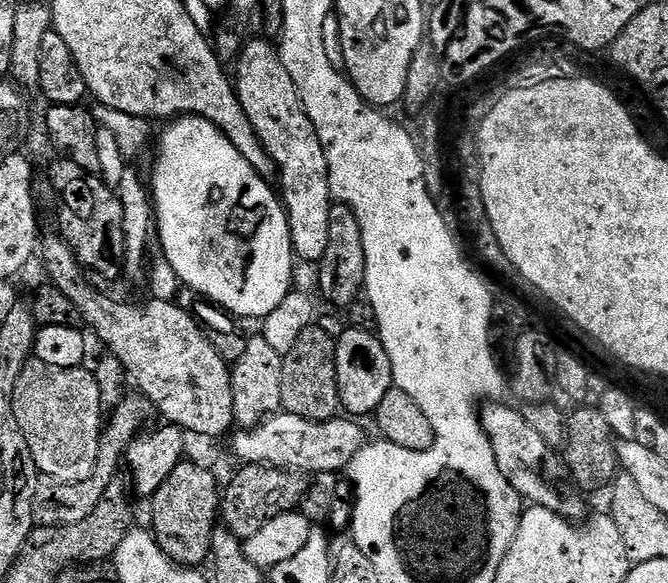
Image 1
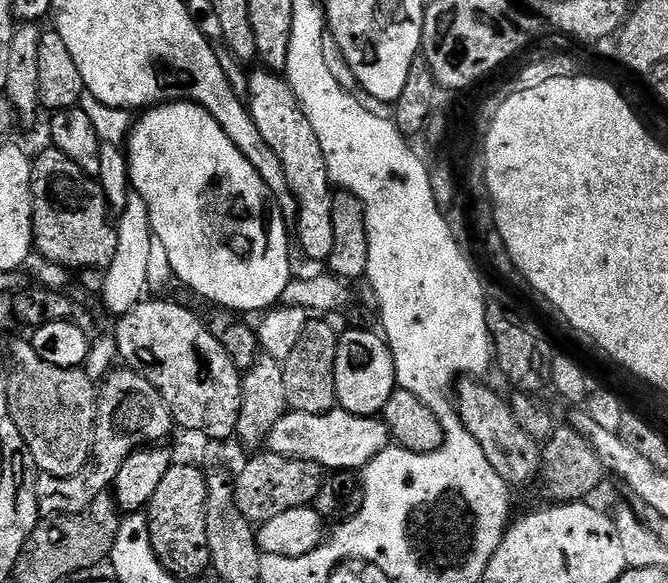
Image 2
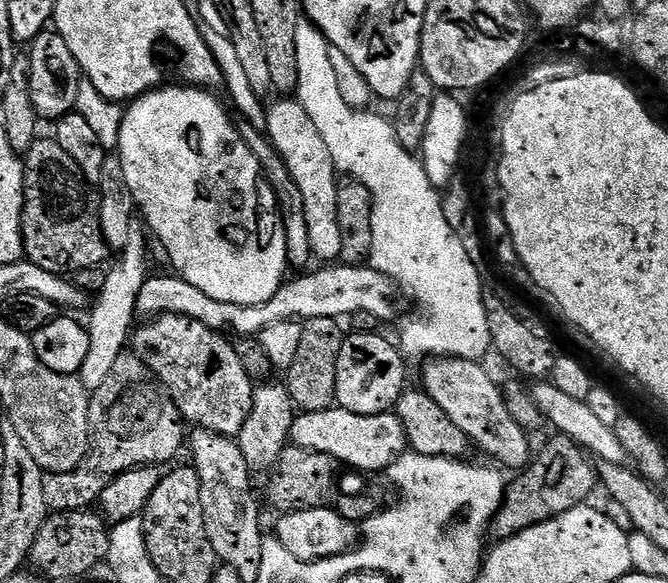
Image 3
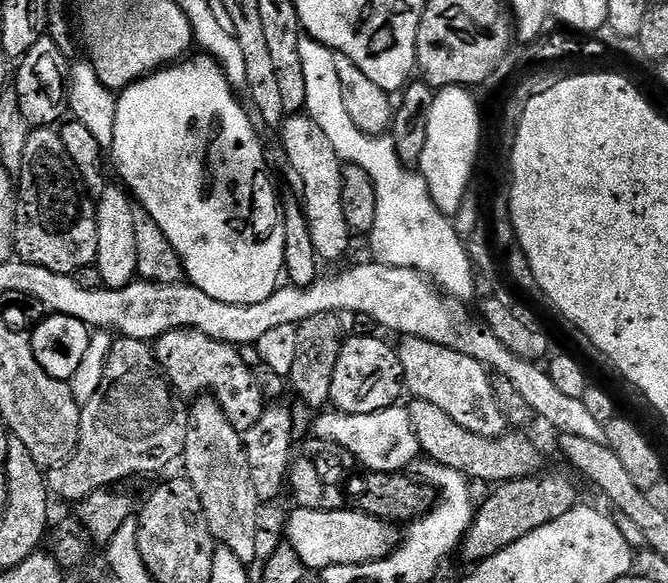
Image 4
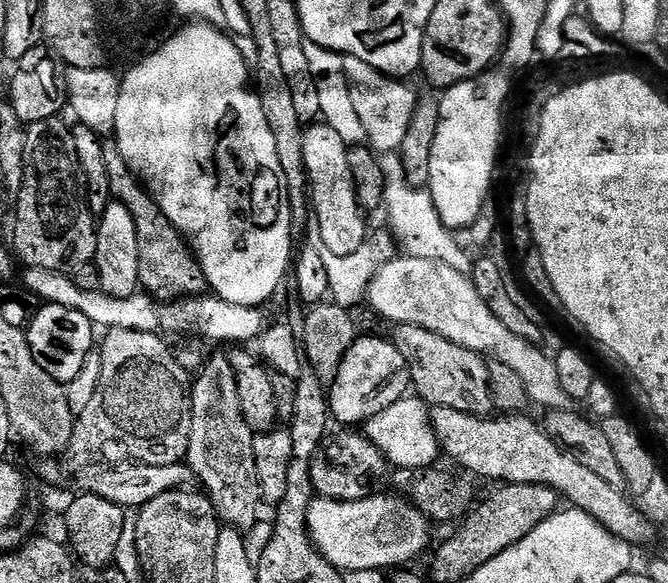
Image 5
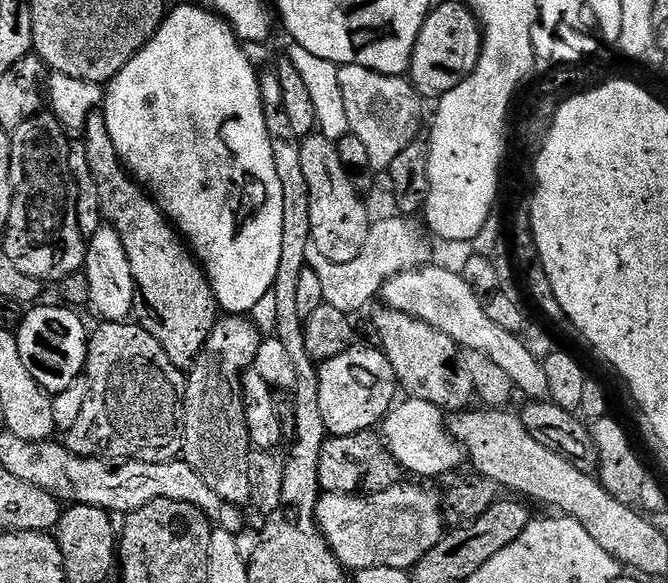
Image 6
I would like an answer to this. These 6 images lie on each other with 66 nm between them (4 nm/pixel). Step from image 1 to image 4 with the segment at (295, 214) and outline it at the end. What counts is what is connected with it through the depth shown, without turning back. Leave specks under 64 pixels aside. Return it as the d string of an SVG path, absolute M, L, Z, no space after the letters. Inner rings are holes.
M306 114L289 115L279 129L278 140L285 146L294 176L300 179L304 187L304 217L308 219L310 238L314 242L317 257L321 261L342 259L348 252L350 231L342 206L343 170L340 155L334 146L330 146L330 138L326 138L318 122Z

